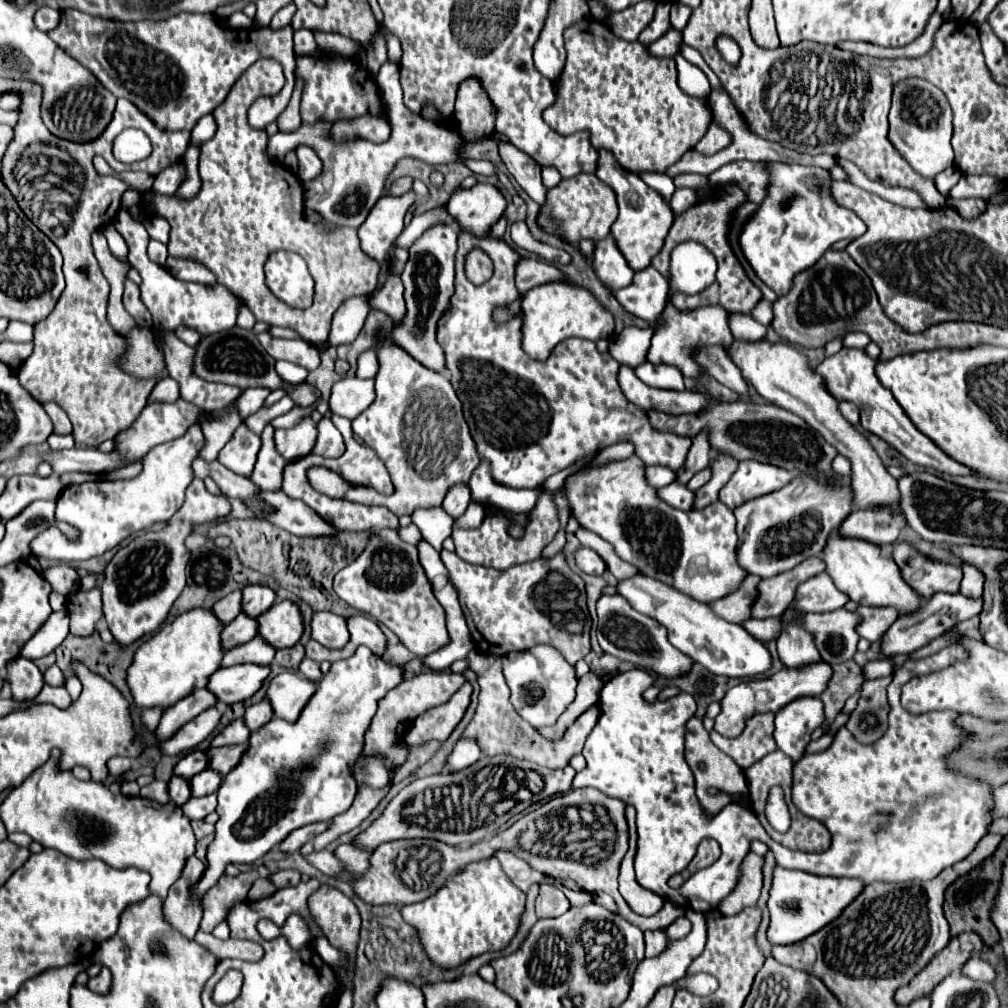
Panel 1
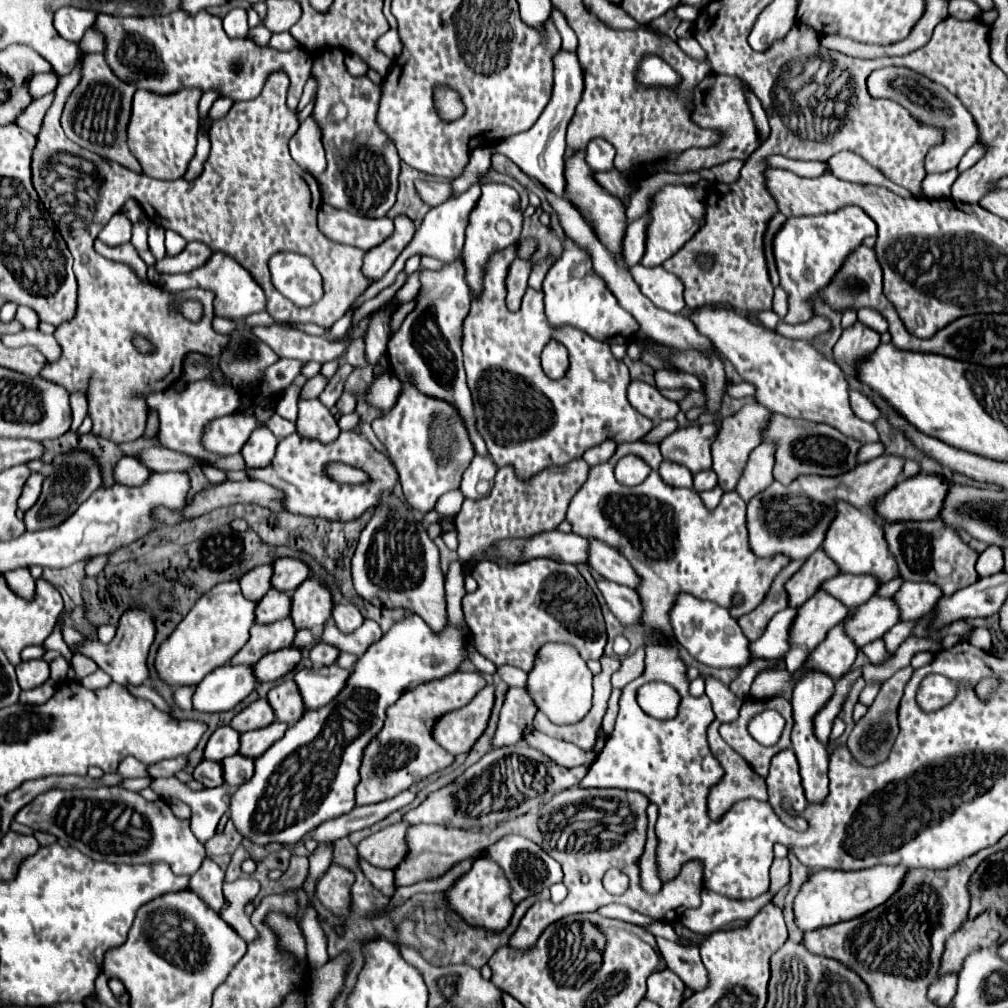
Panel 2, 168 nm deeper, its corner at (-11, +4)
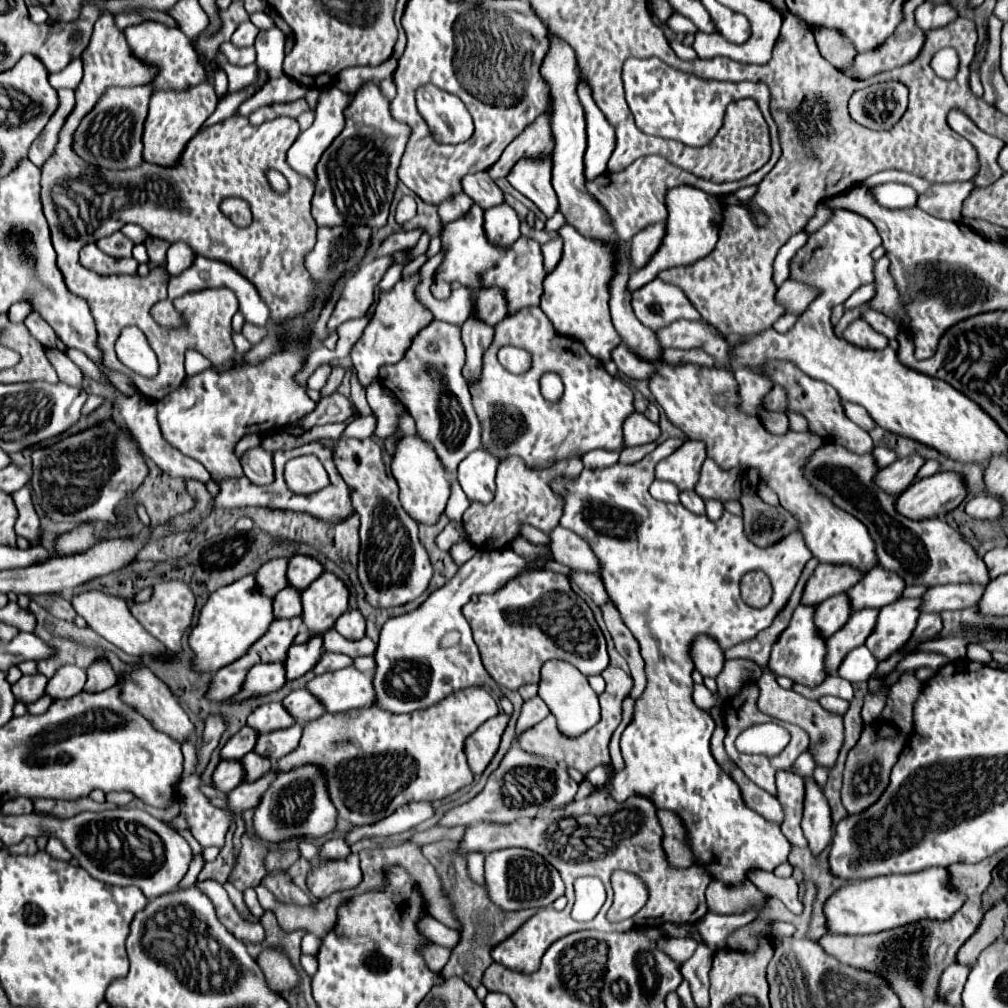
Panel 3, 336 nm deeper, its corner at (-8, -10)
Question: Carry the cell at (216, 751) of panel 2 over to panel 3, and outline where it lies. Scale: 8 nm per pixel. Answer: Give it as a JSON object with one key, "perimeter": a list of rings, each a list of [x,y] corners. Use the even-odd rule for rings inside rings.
{"perimeter":[[[244,726],[238,734],[234,734],[234,736],[220,748],[220,760],[224,760],[224,758],[240,760],[244,754],[252,752],[252,748],[254,748],[254,744],[256,744],[256,738],[258,738],[258,734],[256,734],[252,728]]]}

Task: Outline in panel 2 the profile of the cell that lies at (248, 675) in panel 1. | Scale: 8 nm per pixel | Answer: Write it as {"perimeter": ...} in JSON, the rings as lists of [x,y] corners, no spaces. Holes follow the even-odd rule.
{"perimeter":[[[287,646],[279,652],[271,652],[255,664],[255,676],[259,682],[275,682],[289,674],[301,662],[301,656],[303,650],[297,646]]]}

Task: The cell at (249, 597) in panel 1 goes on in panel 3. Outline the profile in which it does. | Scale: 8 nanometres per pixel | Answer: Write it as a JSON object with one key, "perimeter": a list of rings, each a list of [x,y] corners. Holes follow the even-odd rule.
{"perimeter":[[[296,554],[288,562],[288,572],[286,572],[288,586],[296,590],[306,590],[322,572],[324,572],[322,566],[314,558]]]}

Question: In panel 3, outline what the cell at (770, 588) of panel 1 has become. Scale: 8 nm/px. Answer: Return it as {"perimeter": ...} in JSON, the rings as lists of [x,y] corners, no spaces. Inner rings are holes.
{"perimeter":[[[818,564],[814,574],[808,578],[804,594],[800,598],[800,604],[804,606],[816,606],[824,602],[830,596],[846,592],[850,586],[854,586],[862,574],[850,566],[830,566],[830,564]]]}

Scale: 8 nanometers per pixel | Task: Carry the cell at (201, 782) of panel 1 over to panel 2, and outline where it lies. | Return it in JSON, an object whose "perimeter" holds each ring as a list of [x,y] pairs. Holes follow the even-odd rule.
{"perimeter":[[[235,754],[235,756],[229,756],[227,760],[223,760],[223,778],[225,778],[225,784],[229,784],[229,786],[239,786],[239,784],[247,782],[253,776],[253,772],[255,772],[253,758]]]}

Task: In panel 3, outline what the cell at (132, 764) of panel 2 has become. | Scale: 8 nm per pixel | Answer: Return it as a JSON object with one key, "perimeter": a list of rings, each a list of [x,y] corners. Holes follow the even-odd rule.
{"perimeter":[[[110,792],[110,794],[106,794],[106,800],[114,802],[116,806],[126,806],[128,802],[134,800],[134,794],[128,794],[128,792]]]}

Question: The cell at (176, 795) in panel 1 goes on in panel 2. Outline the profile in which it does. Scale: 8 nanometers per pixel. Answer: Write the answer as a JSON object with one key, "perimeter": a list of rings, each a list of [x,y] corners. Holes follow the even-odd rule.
{"perimeter":[[[203,760],[195,772],[193,778],[199,780],[201,784],[205,784],[205,788],[215,788],[223,784],[223,764],[221,762],[213,762],[213,760]]]}

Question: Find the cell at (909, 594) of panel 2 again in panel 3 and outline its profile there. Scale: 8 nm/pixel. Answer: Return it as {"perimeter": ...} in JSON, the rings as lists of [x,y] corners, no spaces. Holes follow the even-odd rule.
{"perimeter":[[[948,584],[948,586],[934,586],[928,588],[920,600],[922,612],[944,612],[944,610],[962,610],[968,606],[976,606],[984,588],[982,586],[966,586],[966,584]]]}

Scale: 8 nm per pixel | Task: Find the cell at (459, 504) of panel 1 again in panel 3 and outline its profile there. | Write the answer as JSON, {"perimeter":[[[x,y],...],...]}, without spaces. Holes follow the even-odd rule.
{"perimeter":[[[482,448],[468,454],[460,462],[458,482],[470,502],[480,502],[480,504],[492,502],[494,492],[496,492],[494,476],[496,476],[498,464],[500,464],[498,458],[490,456]]]}

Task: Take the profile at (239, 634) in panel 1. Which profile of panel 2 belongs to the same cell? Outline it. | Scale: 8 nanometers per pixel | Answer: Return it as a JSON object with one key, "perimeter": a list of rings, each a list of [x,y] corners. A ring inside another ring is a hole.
{"perimeter":[[[271,588],[263,600],[259,600],[259,610],[257,610],[257,622],[267,622],[267,620],[281,620],[283,616],[289,614],[291,608],[291,594],[279,592]]]}

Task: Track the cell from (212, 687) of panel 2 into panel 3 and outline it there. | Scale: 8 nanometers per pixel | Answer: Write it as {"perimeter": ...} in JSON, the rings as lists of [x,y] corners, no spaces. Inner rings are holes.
{"perimeter":[[[276,662],[276,664],[256,664],[248,670],[248,676],[246,676],[242,688],[238,690],[238,694],[230,696],[226,702],[240,704],[244,700],[276,692],[278,688],[284,686],[284,682],[286,682],[284,666],[280,662]]]}

